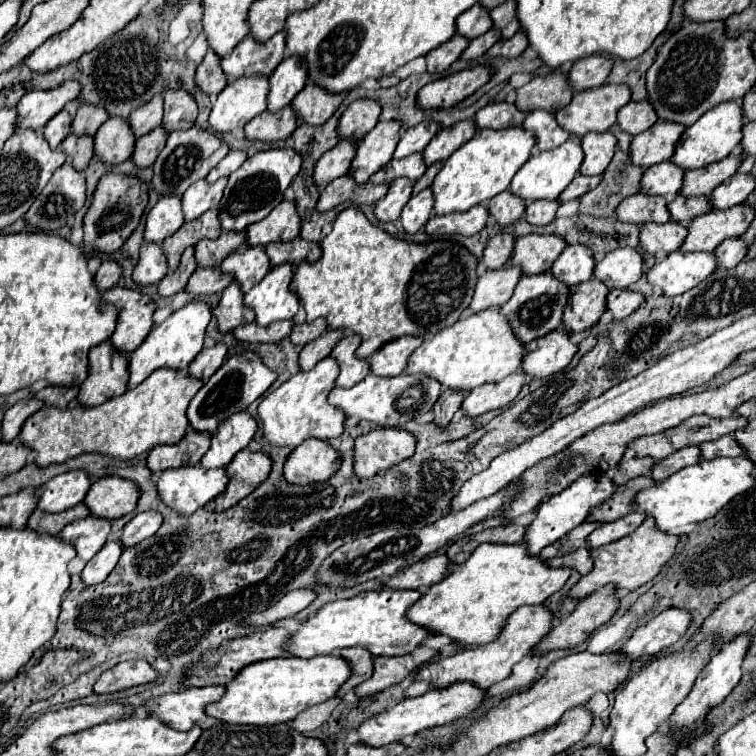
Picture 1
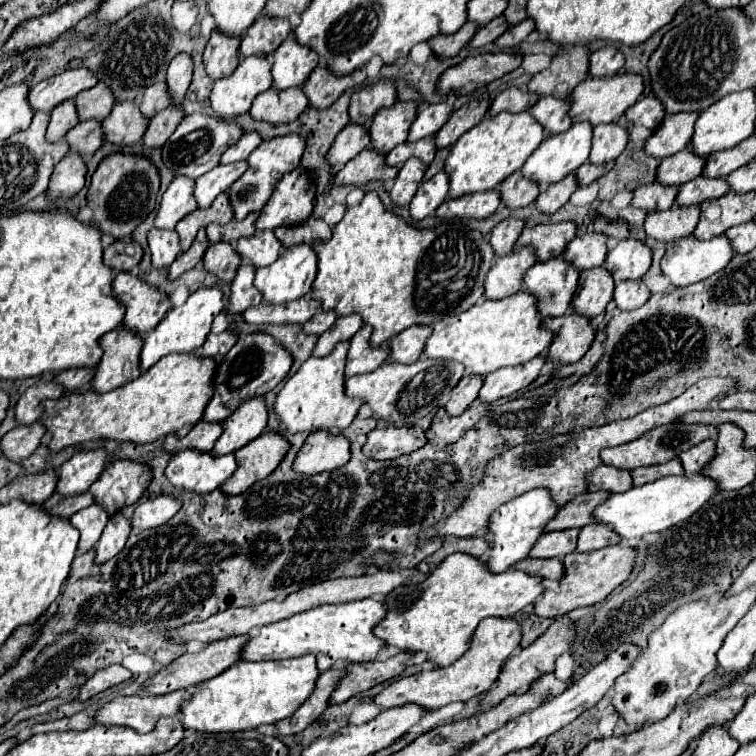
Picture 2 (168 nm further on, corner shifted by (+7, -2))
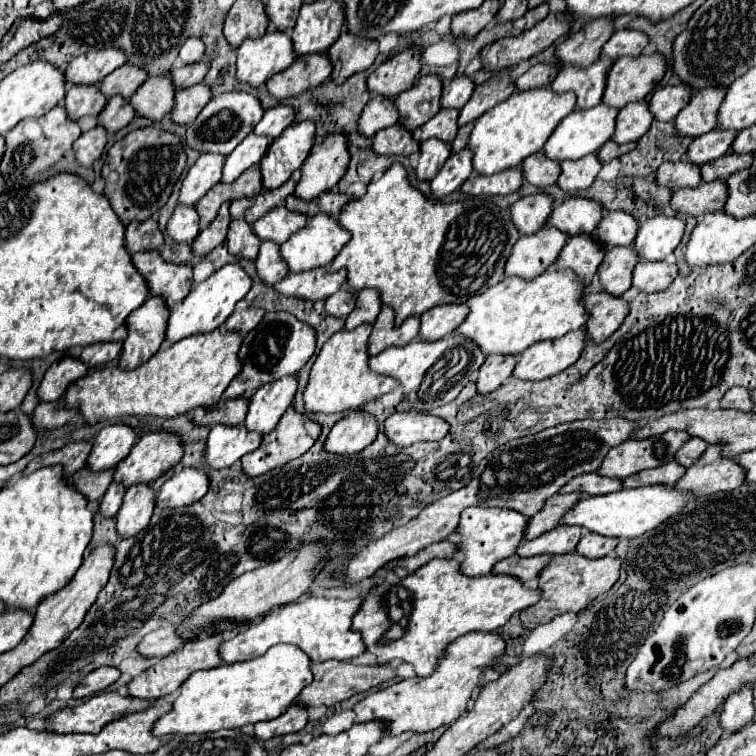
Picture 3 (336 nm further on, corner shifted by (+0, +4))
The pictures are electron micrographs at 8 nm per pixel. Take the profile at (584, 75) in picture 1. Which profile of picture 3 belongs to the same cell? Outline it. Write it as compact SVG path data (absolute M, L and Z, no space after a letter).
M616 31L610 41L602 47L602 57L616 61L618 57L638 57L640 51L648 45L648 37L640 31Z

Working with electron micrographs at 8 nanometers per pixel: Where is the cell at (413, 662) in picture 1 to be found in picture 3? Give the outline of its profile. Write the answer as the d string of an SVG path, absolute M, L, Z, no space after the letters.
M324 661L324 663L316 663L312 665L312 673L314 673L314 681L312 685L308 685L300 697L298 697L298 703L302 705L308 705L308 707L314 707L314 705L334 705L334 703L340 703L344 699L350 699L352 695L356 693L362 693L362 691L368 691L384 681L390 681L396 677L396 671L392 665L354 665L350 661Z

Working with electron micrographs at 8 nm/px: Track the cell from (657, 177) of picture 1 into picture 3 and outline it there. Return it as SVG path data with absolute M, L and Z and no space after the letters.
M712 129L710 133L704 133L696 139L692 139L688 153L686 153L686 161L694 163L694 165L704 165L708 161L716 161L720 157L724 157L734 141L736 133L734 131L726 131L726 129Z

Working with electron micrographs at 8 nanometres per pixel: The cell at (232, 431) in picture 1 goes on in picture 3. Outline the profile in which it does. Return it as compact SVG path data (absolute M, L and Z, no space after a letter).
M292 375L262 385L262 389L258 389L256 395L250 399L244 427L248 431L262 435L270 433L284 415L284 411L292 405L294 393L296 393L296 379Z

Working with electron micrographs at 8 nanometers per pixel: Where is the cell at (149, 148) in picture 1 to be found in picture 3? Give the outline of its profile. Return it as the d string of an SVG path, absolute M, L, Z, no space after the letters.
M204 83L192 85L192 89L182 89L174 97L174 109L170 117L178 125L190 125L208 101L210 101L210 89Z

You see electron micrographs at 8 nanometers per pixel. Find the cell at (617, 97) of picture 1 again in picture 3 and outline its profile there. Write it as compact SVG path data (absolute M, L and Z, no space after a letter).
M662 55L620 57L608 71L602 103L622 109L632 101L646 99L664 77L666 61Z

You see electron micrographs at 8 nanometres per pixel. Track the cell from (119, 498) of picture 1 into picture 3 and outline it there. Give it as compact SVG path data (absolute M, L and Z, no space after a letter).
M146 433L130 451L130 455L126 459L122 459L116 469L114 469L114 481L116 483L124 483L124 487L132 487L132 485L150 485L154 483L160 475L164 475L168 469L172 469L180 457L182 457L182 445L178 441L176 435L170 433Z

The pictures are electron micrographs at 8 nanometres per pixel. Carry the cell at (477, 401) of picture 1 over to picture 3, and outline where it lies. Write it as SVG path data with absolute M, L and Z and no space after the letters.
M584 329L568 333L556 341L540 341L532 345L532 349L526 349L512 375L522 381L530 379L548 379L566 367L570 367L584 349Z

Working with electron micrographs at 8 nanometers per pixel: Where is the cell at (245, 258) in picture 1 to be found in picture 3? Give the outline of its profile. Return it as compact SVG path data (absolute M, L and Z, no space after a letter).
M278 205L264 217L260 217L252 229L260 241L276 241L278 245L282 245L304 225L306 225L306 215L290 213L284 205Z

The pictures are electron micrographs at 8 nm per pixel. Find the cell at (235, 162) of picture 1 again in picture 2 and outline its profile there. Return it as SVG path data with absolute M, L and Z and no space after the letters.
M249 131L245 133L235 145L231 145L223 157L221 157L221 163L233 163L233 161L241 161L241 159L247 159L249 153L261 143L261 135L257 131Z

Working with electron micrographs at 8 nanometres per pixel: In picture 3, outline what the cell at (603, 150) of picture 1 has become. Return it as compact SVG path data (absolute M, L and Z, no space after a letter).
M646 101L630 103L618 111L616 131L612 135L612 141L616 141L616 145L638 141L650 129L650 123L652 115L648 111L648 103Z

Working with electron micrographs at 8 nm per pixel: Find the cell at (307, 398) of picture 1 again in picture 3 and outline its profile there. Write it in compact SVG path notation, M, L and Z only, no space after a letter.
M360 325L352 331L334 333L320 349L304 389L304 409L306 413L342 413L362 409L372 399L382 397L384 393L398 387L398 381L392 377L376 375L368 369L368 335L370 325Z

